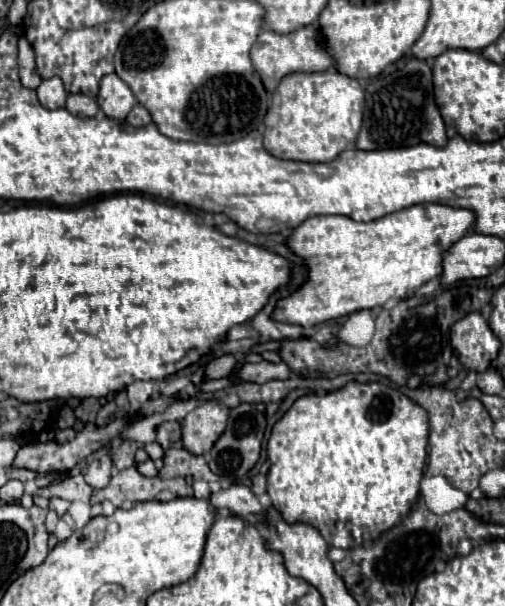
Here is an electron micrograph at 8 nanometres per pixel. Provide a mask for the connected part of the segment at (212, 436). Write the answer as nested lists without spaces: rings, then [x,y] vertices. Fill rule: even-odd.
[[[207,401],[195,407],[181,421],[183,427],[183,447],[193,455],[207,453],[215,439],[225,431],[229,409],[217,401]]]

